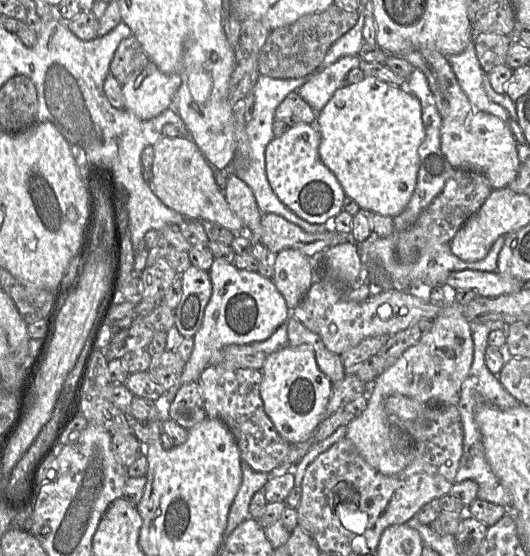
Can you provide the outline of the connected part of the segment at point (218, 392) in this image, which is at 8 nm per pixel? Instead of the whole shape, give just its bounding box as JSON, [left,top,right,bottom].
[197,363,290,475]

